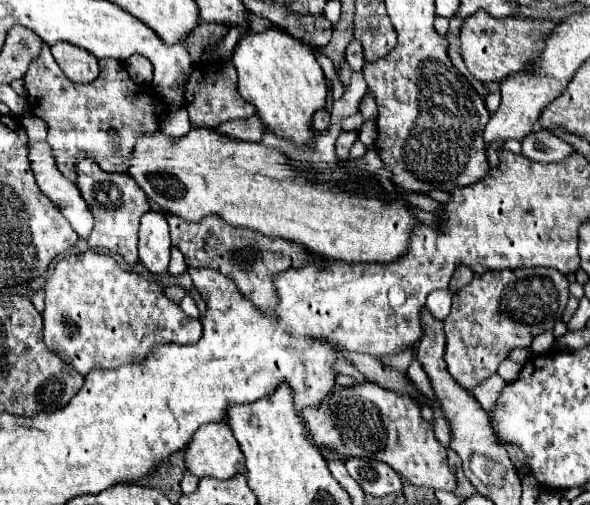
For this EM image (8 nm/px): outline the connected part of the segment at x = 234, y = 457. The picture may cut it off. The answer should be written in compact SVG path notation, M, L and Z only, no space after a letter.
M223 422L201 426L187 444L185 466L197 478L213 476L227 480L245 472L245 456L231 428Z

